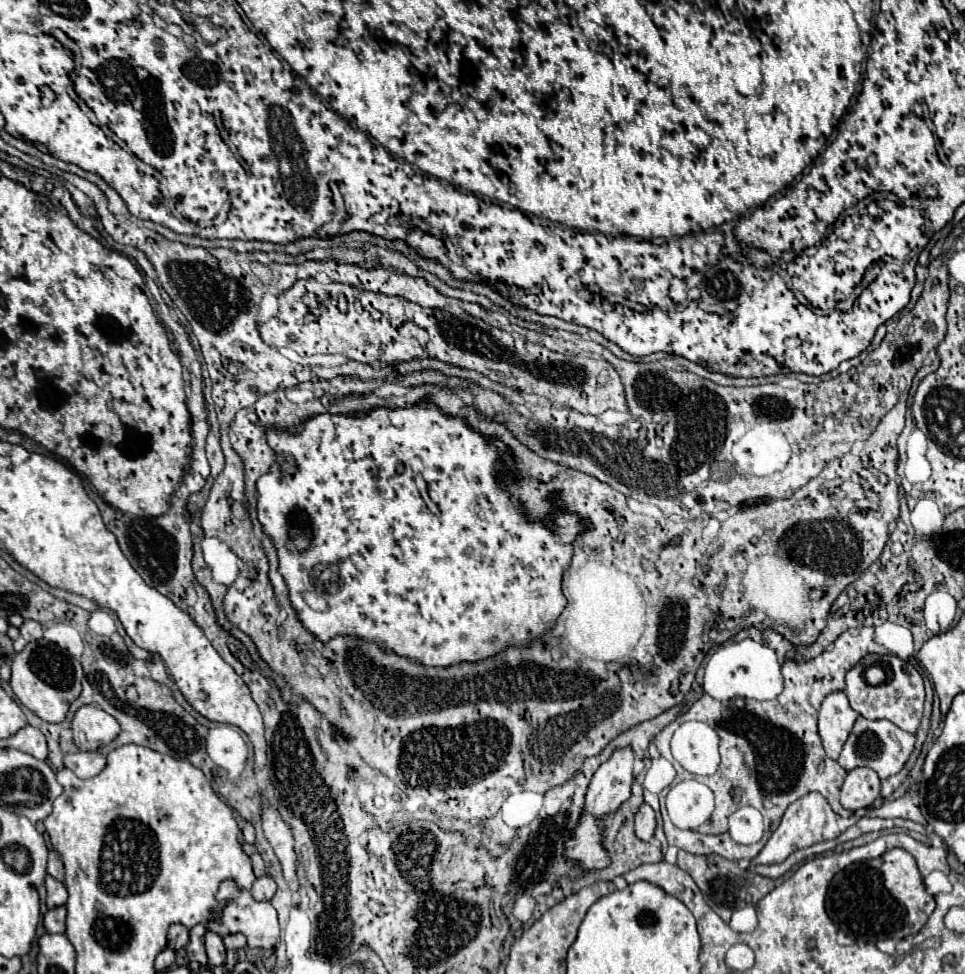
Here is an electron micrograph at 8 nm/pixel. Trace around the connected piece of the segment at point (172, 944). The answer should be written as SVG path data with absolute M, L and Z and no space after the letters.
M173 924L173 926L169 928L167 940L169 940L169 948L171 948L171 950L179 950L179 948L183 948L183 946L187 944L187 940L189 940L189 930L187 930L185 926L181 926L181 924Z

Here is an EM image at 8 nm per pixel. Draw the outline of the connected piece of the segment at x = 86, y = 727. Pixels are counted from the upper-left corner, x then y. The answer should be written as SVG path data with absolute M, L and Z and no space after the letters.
M81 706L75 712L71 730L79 750L97 750L107 746L121 732L119 722L99 706Z

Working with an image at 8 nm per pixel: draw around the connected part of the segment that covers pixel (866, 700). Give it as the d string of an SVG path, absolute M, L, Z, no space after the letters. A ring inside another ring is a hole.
M869 654L867 658L863 658L863 662L859 662L857 666L853 666L847 672L845 694L849 698L851 708L867 720L889 720L889 722L893 722L895 726L899 726L901 730L905 730L909 734L915 734L919 724L921 724L923 702L925 702L923 678L909 662L905 662L901 658ZM873 666L883 670L883 674L885 674L885 680L879 682L879 684L869 684L867 678L865 678L867 670L873 668Z

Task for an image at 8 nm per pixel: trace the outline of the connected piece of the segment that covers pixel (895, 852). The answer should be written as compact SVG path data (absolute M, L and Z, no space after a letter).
M893 848L889 852L885 852L881 858L877 860L869 860L869 862L857 862L847 866L845 870L841 870L839 874L835 874L835 878L829 884L827 890L827 914L833 920L833 924L847 936L855 936L857 942L877 942L883 938L893 938L893 940L903 940L907 936L917 934L925 922L929 920L931 912L933 912L933 896L927 894L923 878L915 866L915 858L911 858L911 854L907 854L901 848Z

